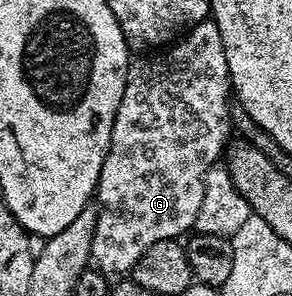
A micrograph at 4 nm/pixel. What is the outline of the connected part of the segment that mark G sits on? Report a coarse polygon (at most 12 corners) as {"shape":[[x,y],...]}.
{"shape":[[199,22],[129,61],[92,262],[127,275],[195,227],[234,130]]}

